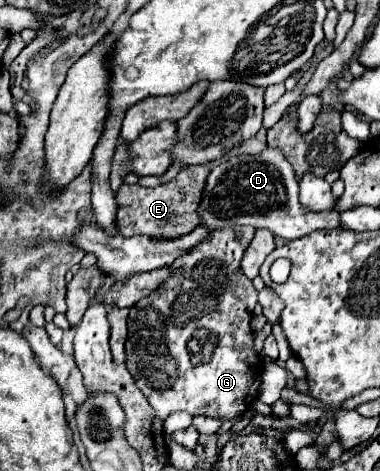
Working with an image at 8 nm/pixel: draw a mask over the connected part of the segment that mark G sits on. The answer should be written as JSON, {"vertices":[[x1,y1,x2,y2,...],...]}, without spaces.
{"vertices":[[225,228,225,230,219,230,219,232,209,232,203,242,199,242,193,250,185,252,183,256,179,256,177,260,173,260,169,264,171,276,151,296,145,296,131,306,129,316,127,316,129,334,127,334,127,342,125,342,125,350,127,350,127,362,125,364,127,364,127,370,131,372,131,376,135,378,137,388,145,394,145,398,153,406,157,418,165,420,171,412,185,410,191,416,211,416,211,418,217,418,217,420,235,420,257,398,257,390,259,390,259,384,261,384,261,370,265,366,261,356,253,350,253,330,249,326,251,316,253,316,253,308,257,306,257,290,253,288,251,280,241,272,241,258,243,258,243,252,247,250,247,246,253,240,253,234,255,234,255,228]]}

